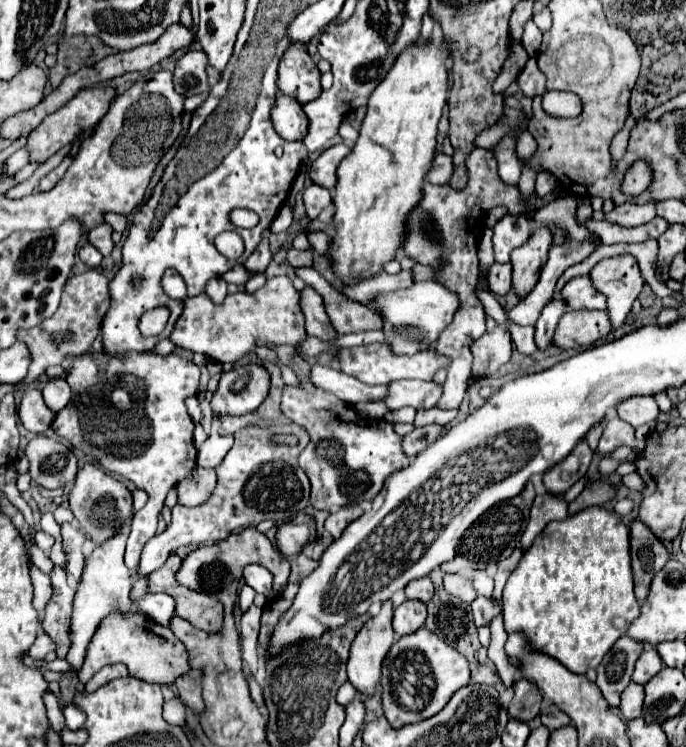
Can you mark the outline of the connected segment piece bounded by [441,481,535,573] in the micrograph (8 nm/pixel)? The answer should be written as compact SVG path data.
M531 481L525 485L525 489L507 501L501 501L497 505L493 505L489 511L485 511L461 537L459 547L455 549L455 557L453 561L447 561L441 565L443 573L469 573L469 571L477 571L477 569L485 569L489 563L499 563L503 559L507 559L515 545L521 539L521 533L525 531L527 519L529 519L529 509L535 497L535 489L531 485Z

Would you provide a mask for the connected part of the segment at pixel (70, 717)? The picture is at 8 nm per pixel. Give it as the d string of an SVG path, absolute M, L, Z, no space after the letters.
M67 705L67 709L63 711L63 715L65 715L67 729L71 729L71 731L81 729L81 727L83 727L83 723L85 723L85 713L81 713L75 705Z

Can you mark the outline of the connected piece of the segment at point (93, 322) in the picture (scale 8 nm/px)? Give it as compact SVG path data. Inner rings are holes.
M89 269L83 275L71 277L65 283L65 293L63 293L63 299L61 299L57 313L53 313L53 317L49 317L49 321L43 321L39 327L33 327L25 333L17 333L17 339L27 343L31 357L33 357L33 363L29 367L29 375L23 383L31 383L39 375L43 375L47 367L59 365L67 357L75 357L75 355L89 351L91 343L95 341L95 337L99 333L101 321L109 309L107 285L109 285L109 279L95 269Z

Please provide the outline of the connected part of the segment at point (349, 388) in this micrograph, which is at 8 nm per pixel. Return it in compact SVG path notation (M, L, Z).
M317 363L311 367L311 379L321 389L335 393L341 401L347 401L351 405L357 405L361 401L381 401L389 395L387 385L369 387L369 385L341 373L339 369L323 367L323 365L317 365Z

